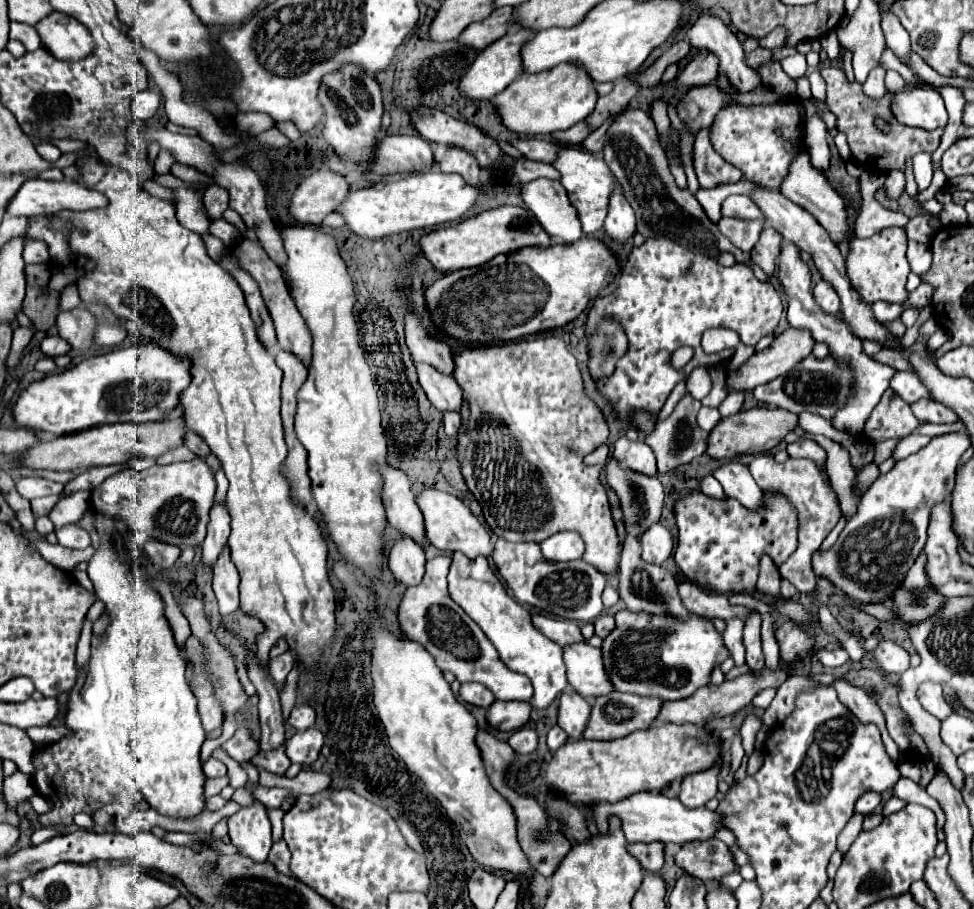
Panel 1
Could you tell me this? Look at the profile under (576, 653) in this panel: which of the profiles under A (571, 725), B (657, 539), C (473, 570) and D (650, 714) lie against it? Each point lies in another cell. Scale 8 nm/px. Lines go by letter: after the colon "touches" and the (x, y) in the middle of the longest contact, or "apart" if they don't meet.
A: touches (579, 693)
B: apart
C: touches (564, 667)
D: touches (603, 694)

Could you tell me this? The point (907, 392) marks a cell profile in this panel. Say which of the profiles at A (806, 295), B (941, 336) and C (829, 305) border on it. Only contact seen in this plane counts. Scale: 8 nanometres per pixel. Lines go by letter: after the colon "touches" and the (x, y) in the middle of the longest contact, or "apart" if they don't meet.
A: touches (890, 378)
B: apart
C: apart

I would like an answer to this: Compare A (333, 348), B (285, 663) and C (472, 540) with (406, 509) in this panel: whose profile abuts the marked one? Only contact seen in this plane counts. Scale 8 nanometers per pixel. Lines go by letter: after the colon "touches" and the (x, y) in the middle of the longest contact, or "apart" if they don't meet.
A: touches (380, 493)
B: apart
C: touches (422, 517)

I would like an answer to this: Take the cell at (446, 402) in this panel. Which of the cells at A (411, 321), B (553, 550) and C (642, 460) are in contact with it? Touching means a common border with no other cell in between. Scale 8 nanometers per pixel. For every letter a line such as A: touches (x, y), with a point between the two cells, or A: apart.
A: touches (433, 366)
B: apart
C: apart

